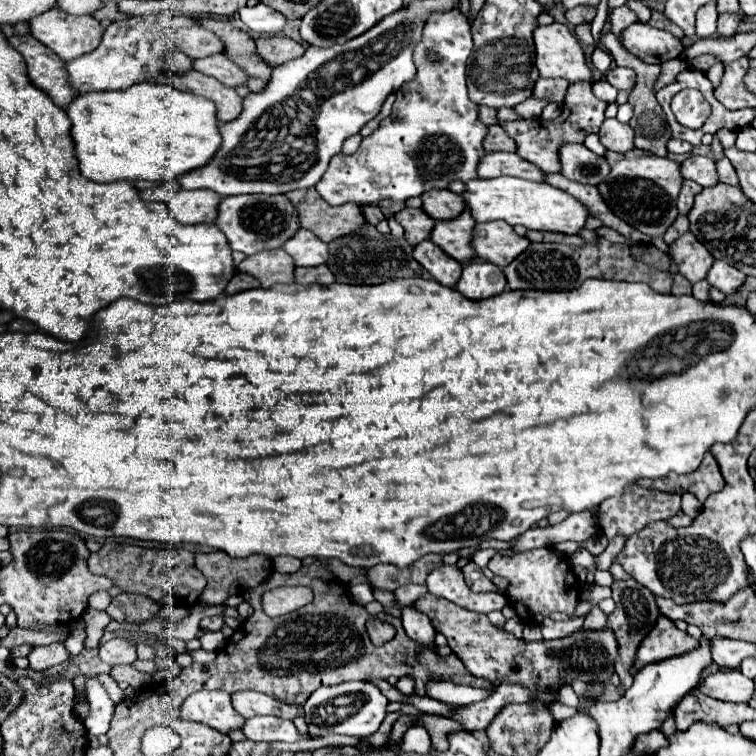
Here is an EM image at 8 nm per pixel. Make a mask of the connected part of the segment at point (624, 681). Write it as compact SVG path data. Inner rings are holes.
M613 560L613 564L609 566L609 572L613 576L613 584L611 584L611 590L613 590L613 600L615 600L615 610L607 616L607 626L609 630L613 630L617 642L619 642L619 658L615 658L615 672L619 674L621 678L621 686L617 688L613 685L605 687L605 692L599 697L600 701L617 701L621 696L621 690L627 690L631 688L631 666L633 666L633 660L635 660L635 654L637 654L637 648L641 644L641 640L651 632L651 628L655 626L657 618L659 618L659 610L657 610L657 604L655 604L655 594L651 590L647 590L645 586L641 586L639 582L635 582L635 578L631 578L623 566Z

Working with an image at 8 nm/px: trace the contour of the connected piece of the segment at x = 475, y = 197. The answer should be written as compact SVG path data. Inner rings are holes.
M499 176L493 180L471 180L467 182L467 190L463 192L467 200L469 212L475 222L493 222L503 220L511 226L521 224L527 230L543 230L543 232L561 232L561 234L579 234L585 228L589 218L589 210L567 192L551 186L539 184L531 180L521 180L513 176Z

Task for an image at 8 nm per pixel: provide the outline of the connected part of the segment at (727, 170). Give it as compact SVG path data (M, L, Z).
M727 158L717 160L717 174L719 174L719 180L721 180L723 184L739 186L739 178L737 178L737 174L735 174L735 168L731 166L731 162L727 162Z

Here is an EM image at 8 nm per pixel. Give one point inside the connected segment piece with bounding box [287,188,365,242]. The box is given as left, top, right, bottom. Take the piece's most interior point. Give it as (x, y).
(329, 222)

